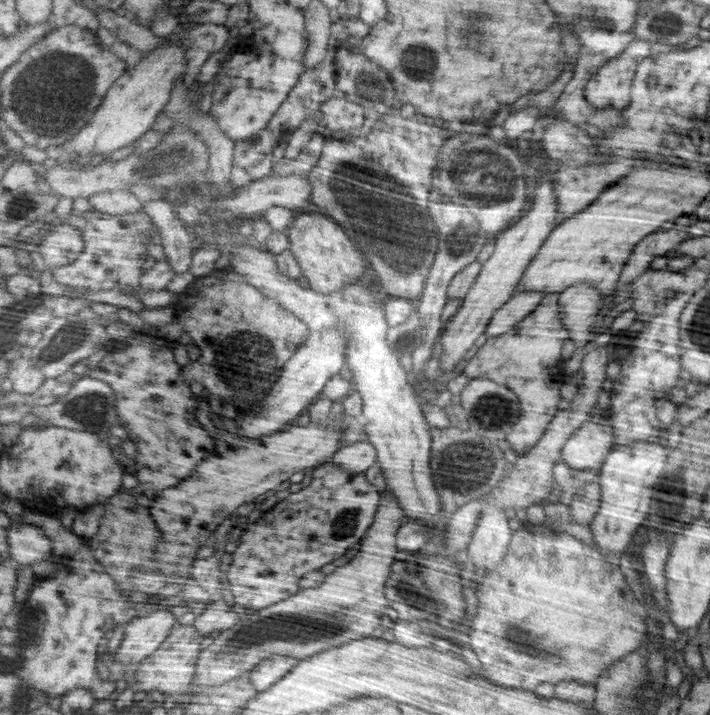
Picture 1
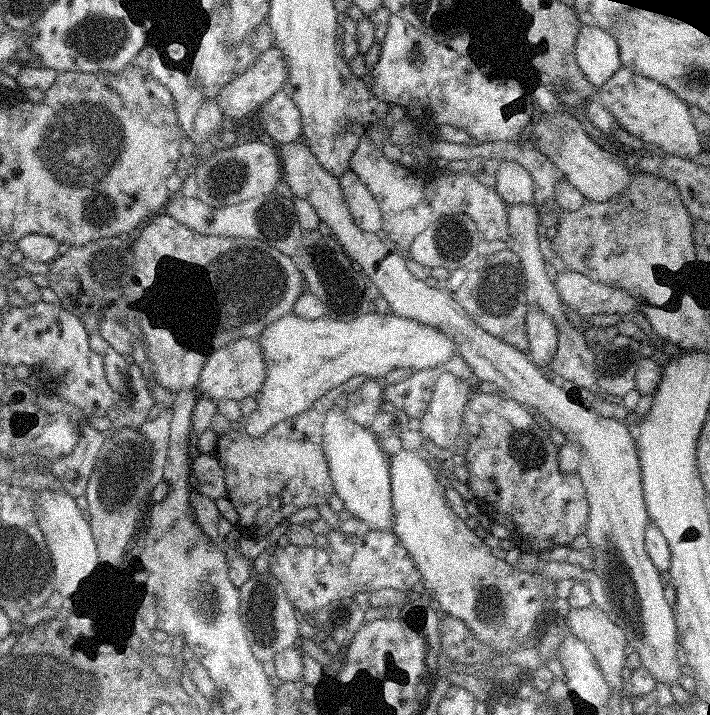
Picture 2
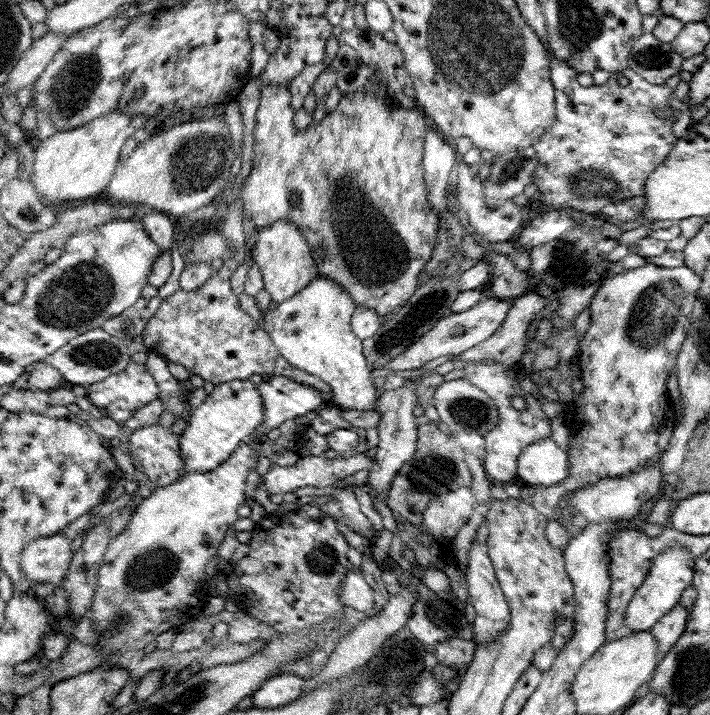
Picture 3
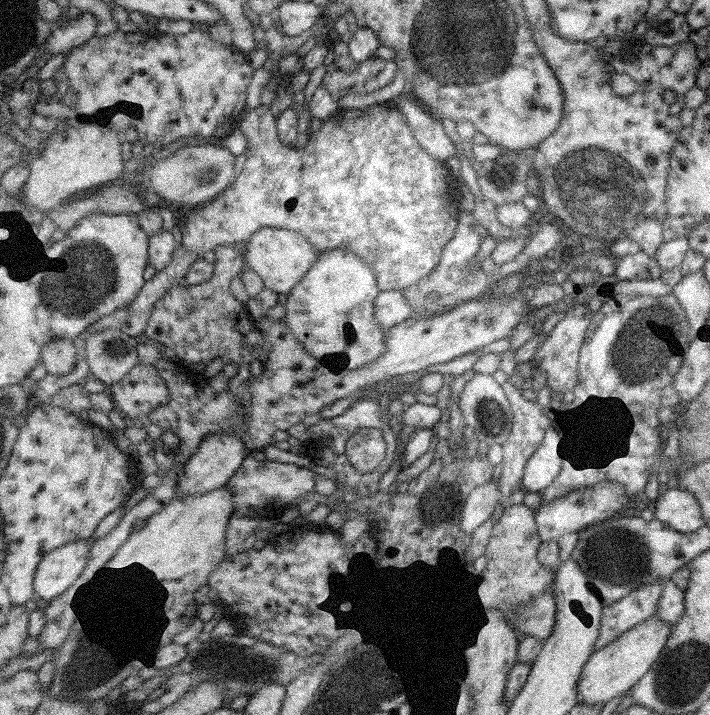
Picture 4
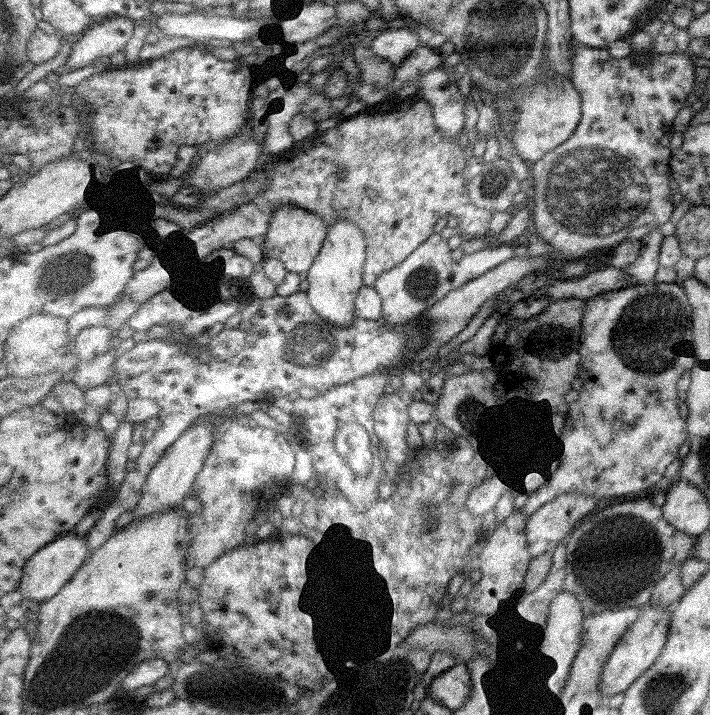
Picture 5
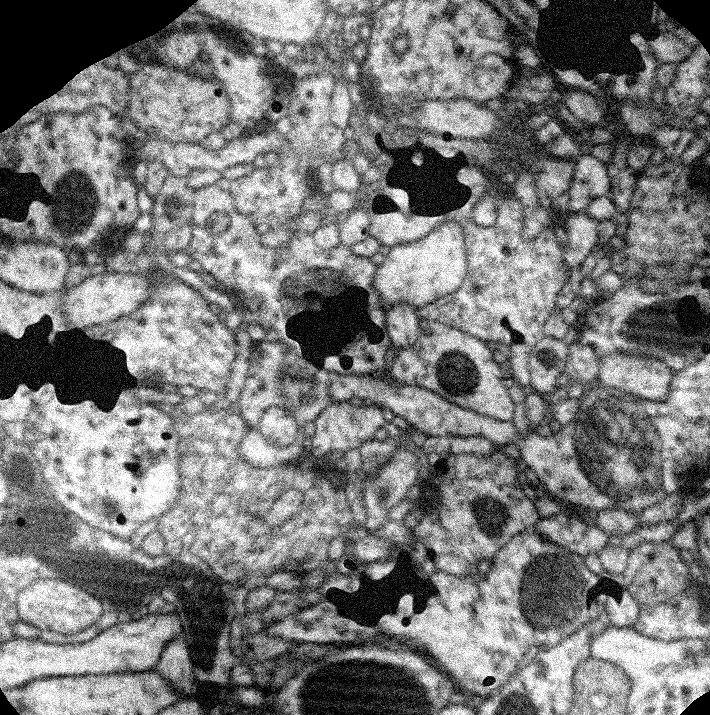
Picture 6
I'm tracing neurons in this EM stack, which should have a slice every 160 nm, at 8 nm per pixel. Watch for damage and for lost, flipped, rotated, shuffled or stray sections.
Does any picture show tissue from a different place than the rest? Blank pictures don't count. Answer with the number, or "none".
none

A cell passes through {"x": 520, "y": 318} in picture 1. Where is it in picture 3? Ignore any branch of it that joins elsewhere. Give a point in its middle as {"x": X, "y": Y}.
{"x": 485, "y": 319}

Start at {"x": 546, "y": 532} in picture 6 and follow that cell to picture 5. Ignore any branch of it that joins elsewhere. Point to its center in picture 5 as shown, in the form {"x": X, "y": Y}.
{"x": 644, "y": 272}

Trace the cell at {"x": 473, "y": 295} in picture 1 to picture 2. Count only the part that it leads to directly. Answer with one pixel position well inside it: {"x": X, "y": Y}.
{"x": 618, "y": 517}

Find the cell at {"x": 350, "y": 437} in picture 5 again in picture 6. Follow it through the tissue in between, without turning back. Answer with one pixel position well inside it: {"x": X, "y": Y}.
{"x": 279, "y": 426}

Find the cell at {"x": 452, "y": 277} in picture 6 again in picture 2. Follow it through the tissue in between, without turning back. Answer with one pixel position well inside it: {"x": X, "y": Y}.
{"x": 307, "y": 357}

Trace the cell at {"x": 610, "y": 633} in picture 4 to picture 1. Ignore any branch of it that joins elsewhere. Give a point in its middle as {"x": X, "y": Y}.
{"x": 695, "y": 567}

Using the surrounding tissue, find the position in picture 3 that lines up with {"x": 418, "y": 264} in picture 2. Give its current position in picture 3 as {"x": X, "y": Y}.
{"x": 439, "y": 390}

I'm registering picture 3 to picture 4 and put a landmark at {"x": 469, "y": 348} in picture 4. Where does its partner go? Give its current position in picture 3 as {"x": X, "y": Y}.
{"x": 433, "y": 357}

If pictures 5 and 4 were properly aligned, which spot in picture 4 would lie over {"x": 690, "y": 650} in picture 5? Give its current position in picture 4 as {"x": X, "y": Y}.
{"x": 704, "y": 638}

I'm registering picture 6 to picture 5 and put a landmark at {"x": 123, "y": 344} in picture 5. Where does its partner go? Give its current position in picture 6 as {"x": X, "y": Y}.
{"x": 222, "y": 171}

